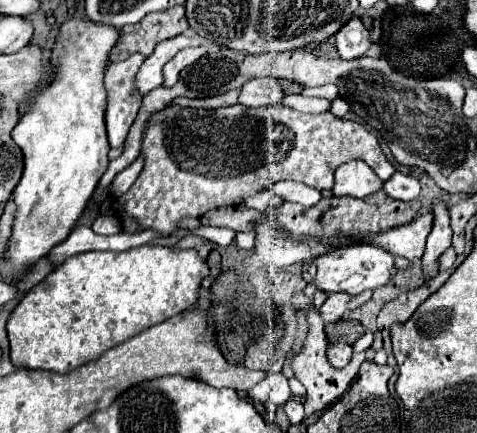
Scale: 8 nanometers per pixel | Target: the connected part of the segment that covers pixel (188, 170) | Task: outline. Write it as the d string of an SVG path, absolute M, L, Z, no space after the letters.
M239 103L221 109L189 109L179 105L165 107L163 111L149 115L139 155L145 159L145 167L131 189L117 201L119 209L131 217L141 231L153 229L159 237L177 233L179 221L185 217L199 219L217 207L237 207L251 195L251 187L271 187L281 177L295 177L295 181L323 191L331 189L335 169L347 161L365 161L381 181L387 181L397 171L395 163L385 157L377 137L363 125L351 119L335 117L331 111L313 115L283 105L257 109Z

